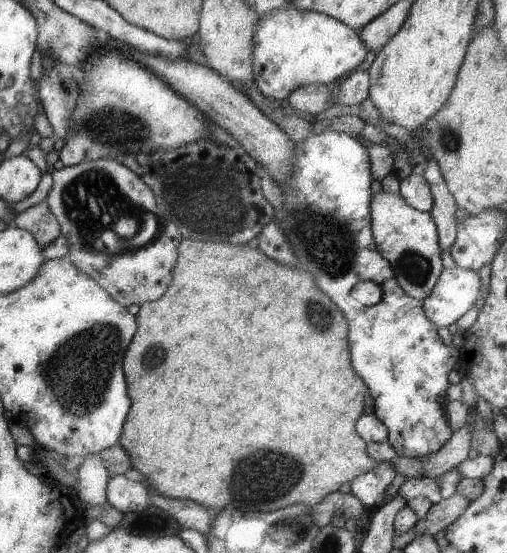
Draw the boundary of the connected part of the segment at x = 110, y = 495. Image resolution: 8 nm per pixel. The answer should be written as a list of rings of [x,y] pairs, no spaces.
[[[123,474],[109,476],[106,482],[106,501],[123,515],[149,507],[149,495],[141,482],[126,479]]]

